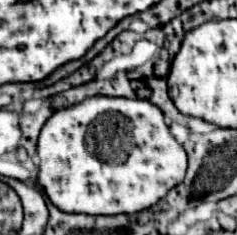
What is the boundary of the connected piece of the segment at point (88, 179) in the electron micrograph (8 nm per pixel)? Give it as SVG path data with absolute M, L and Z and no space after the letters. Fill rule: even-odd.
M95 95L83 99L73 107L59 109L47 119L37 141L39 155L37 179L43 185L51 203L65 213L85 213L85 215L139 213L151 209L185 177L185 151L169 135L171 133L163 121L161 109L153 107L149 101Z

